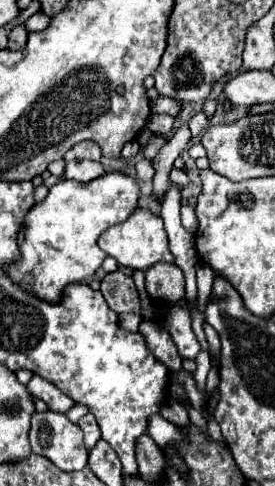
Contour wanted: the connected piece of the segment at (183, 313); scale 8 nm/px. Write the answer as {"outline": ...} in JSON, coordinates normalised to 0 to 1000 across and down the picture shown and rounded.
{"outline":[[[640,623],[618,632],[618,644],[611,644],[596,673],[611,677],[611,685],[633,698],[662,735],[705,739],[720,730],[720,722],[735,714],[727,714],[698,673],[691,673],[691,644],[676,636],[676,623]]]}

